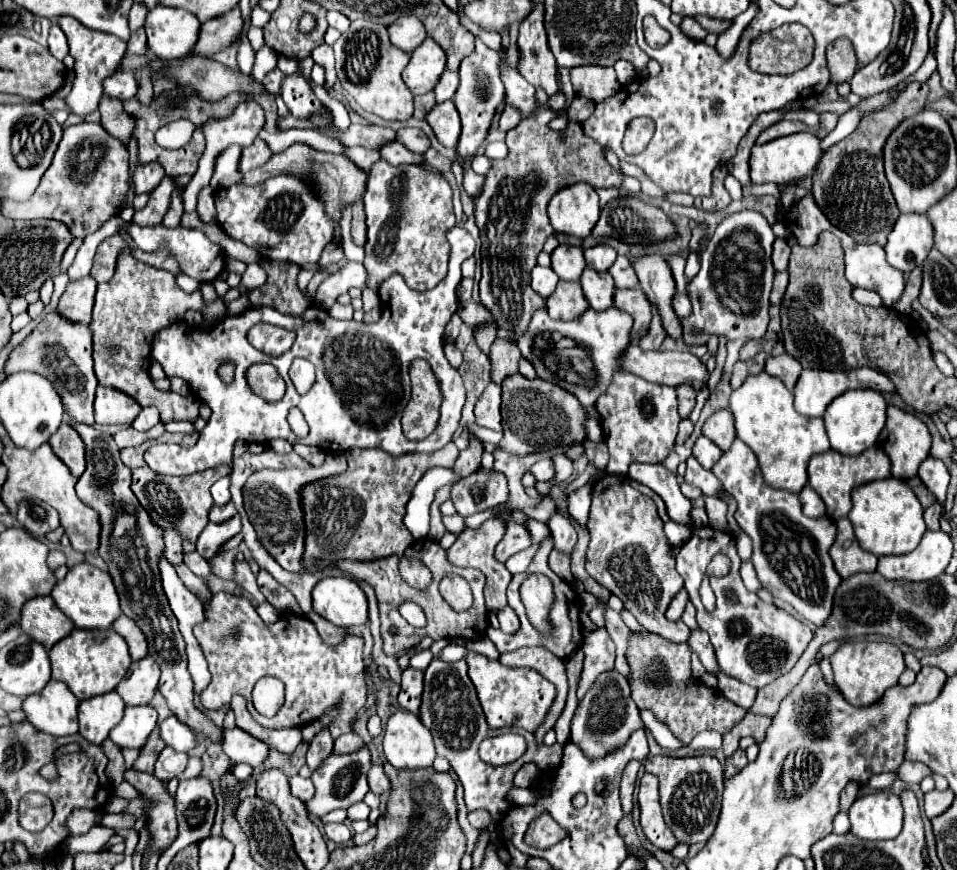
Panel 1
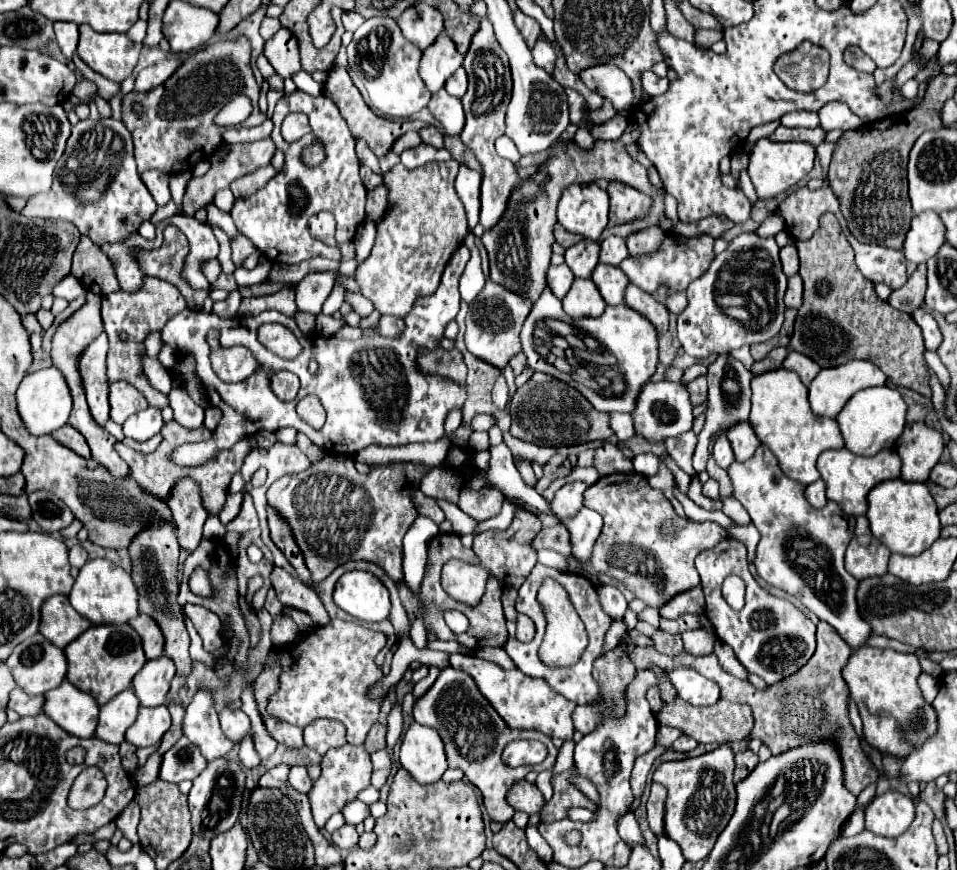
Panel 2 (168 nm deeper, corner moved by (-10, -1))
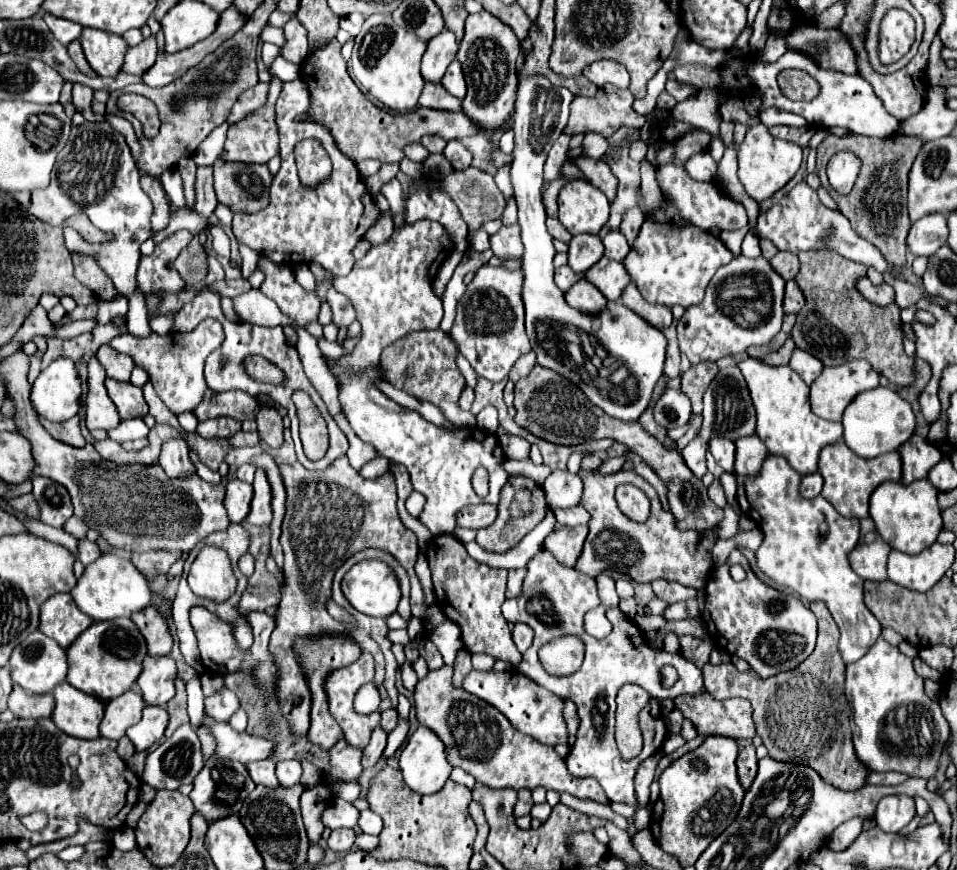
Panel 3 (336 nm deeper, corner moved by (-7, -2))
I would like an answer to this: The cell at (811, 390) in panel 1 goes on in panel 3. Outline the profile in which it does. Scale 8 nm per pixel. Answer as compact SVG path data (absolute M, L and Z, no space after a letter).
M851 361L839 367L825 367L823 373L811 385L811 411L827 421L841 421L845 407L851 399L867 389L875 389L879 385L879 373L867 361Z

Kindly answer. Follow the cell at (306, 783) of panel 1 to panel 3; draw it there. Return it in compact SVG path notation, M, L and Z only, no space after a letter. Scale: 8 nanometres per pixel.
M279 761L277 763L277 779L283 787L293 787L299 783L301 763L299 761Z

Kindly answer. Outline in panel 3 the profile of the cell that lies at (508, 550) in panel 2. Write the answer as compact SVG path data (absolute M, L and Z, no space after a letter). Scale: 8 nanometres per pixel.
M509 477L509 481L505 483L505 487L501 491L501 499L497 505L497 509L499 509L497 519L493 521L493 525L479 529L475 541L489 553L507 553L529 531L533 531L537 523L543 521L545 507L547 507L547 501L545 501L543 489L539 485L535 485L531 479L525 479L525 477Z

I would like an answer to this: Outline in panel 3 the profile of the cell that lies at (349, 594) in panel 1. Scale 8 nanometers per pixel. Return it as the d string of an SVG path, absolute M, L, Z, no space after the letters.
M375 559L353 565L345 573L341 589L351 607L371 617L389 617L401 599L395 573Z

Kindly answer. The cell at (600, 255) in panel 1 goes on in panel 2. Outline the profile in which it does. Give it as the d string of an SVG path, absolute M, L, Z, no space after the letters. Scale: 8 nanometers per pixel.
M608 236L600 246L602 246L602 252L600 252L600 262L602 264L618 266L624 258L628 258L626 240L620 238L620 236Z

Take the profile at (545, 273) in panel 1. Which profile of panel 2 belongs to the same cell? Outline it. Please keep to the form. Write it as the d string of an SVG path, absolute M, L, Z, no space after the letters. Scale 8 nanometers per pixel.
M560 264L560 266L550 266L550 268L548 268L546 282L548 282L548 286L554 290L554 294L556 294L558 298L564 298L566 292L570 290L574 278L576 278L576 276L572 274L572 270L570 270L566 264Z

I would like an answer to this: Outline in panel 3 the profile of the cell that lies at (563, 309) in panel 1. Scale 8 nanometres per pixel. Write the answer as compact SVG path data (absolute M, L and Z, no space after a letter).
M581 277L567 293L565 299L571 307L583 313L599 313L607 305L607 299L603 297L601 291L595 289L593 283L587 283L585 277Z

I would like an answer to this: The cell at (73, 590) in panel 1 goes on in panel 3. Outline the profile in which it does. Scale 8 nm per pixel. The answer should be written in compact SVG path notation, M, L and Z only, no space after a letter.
M101 555L95 563L85 567L77 585L71 589L71 597L79 611L87 613L93 621L111 621L145 609L151 599L151 589L147 587L141 571L129 559L121 559L117 555Z

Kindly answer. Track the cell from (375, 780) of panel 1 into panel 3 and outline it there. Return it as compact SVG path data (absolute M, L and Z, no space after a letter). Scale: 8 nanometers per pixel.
M377 727L371 735L371 743L363 749L363 767L365 769L373 769L375 763L381 759L383 749L385 749L385 741L387 741L387 733L381 727Z

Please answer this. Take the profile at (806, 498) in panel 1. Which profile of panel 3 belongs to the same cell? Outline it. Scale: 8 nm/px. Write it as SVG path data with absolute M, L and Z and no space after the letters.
M813 473L813 475L803 477L799 491L801 491L801 497L813 499L813 497L817 497L821 493L821 487L823 487L823 477L819 473Z

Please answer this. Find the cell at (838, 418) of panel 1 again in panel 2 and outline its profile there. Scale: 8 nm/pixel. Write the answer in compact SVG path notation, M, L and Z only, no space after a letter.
M878 386L878 388L866 388L856 392L850 402L842 408L842 414L838 414L838 424L846 442L846 448L858 456L874 456L880 450L892 448L898 436L906 428L906 410L908 404L900 396L896 388L890 386Z

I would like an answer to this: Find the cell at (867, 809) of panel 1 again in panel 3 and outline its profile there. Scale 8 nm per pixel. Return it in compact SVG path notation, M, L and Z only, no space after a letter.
M887 795L879 801L875 823L885 833L899 833L915 815L915 803L909 795Z

